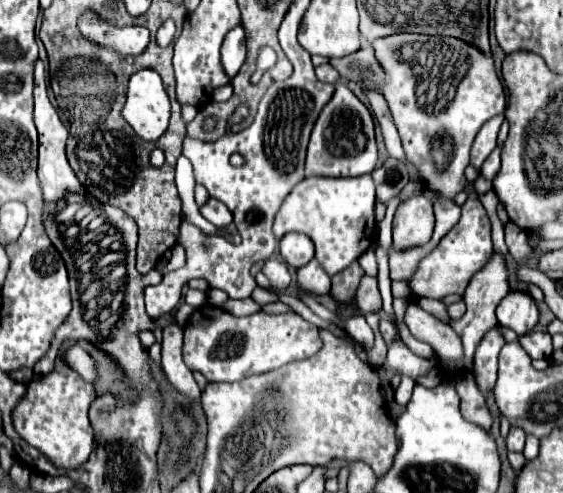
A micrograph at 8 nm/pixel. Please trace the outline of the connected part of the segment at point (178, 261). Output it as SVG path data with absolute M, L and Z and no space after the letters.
M176 243L171 249L172 257L168 261L167 265L161 269L160 273L165 274L170 271L177 270L185 265L186 262L186 253L184 248L179 244Z

